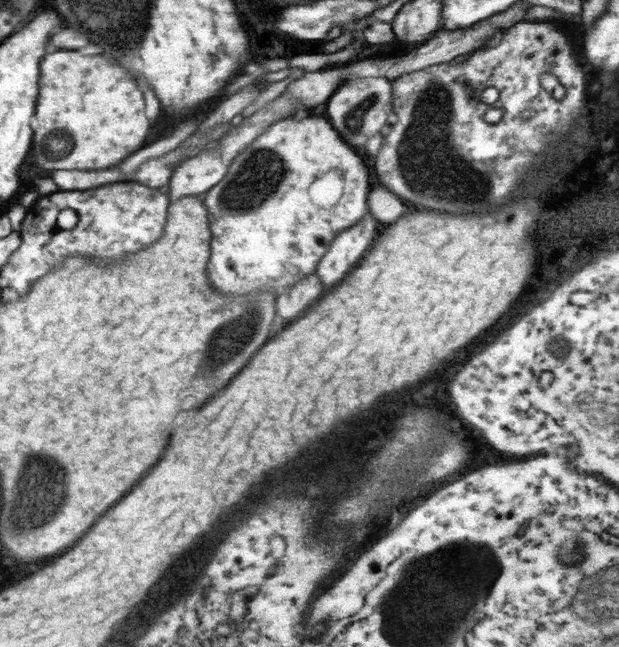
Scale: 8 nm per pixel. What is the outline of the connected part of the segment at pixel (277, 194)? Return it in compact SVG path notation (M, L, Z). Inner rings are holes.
M296 116L274 123L264 135L260 135L246 151L238 155L228 176L206 194L207 199L205 202L207 206L210 206L210 218L214 220L212 222L214 224L214 262L210 262L210 278L214 278L214 286L218 286L218 290L222 290L226 294L238 294L238 296L250 294L250 292L272 292L272 294L278 294L278 296L286 294L290 286L296 286L298 282L302 282L304 278L308 278L310 274L314 274L318 270L322 258L328 254L334 240L346 228L354 226L358 222L358 218L364 218L368 214L368 192L370 192L370 184L368 184L368 170L366 170L364 162L346 144L342 134L326 118ZM278 158L282 160L282 164L276 162Z

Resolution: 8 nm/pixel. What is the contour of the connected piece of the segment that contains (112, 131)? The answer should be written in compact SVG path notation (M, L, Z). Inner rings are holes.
M56 52L42 66L42 102L38 102L38 138L34 158L46 170L102 170L124 162L142 150L152 122L146 114L146 94L128 68L106 56Z

